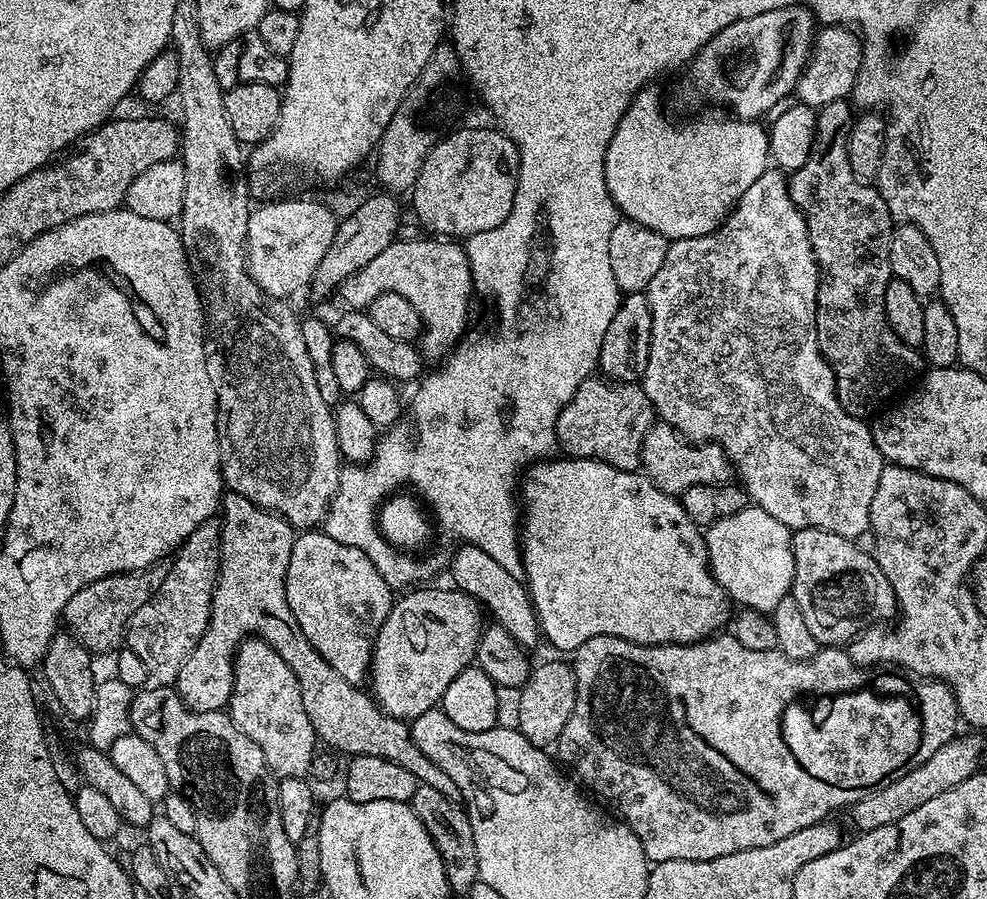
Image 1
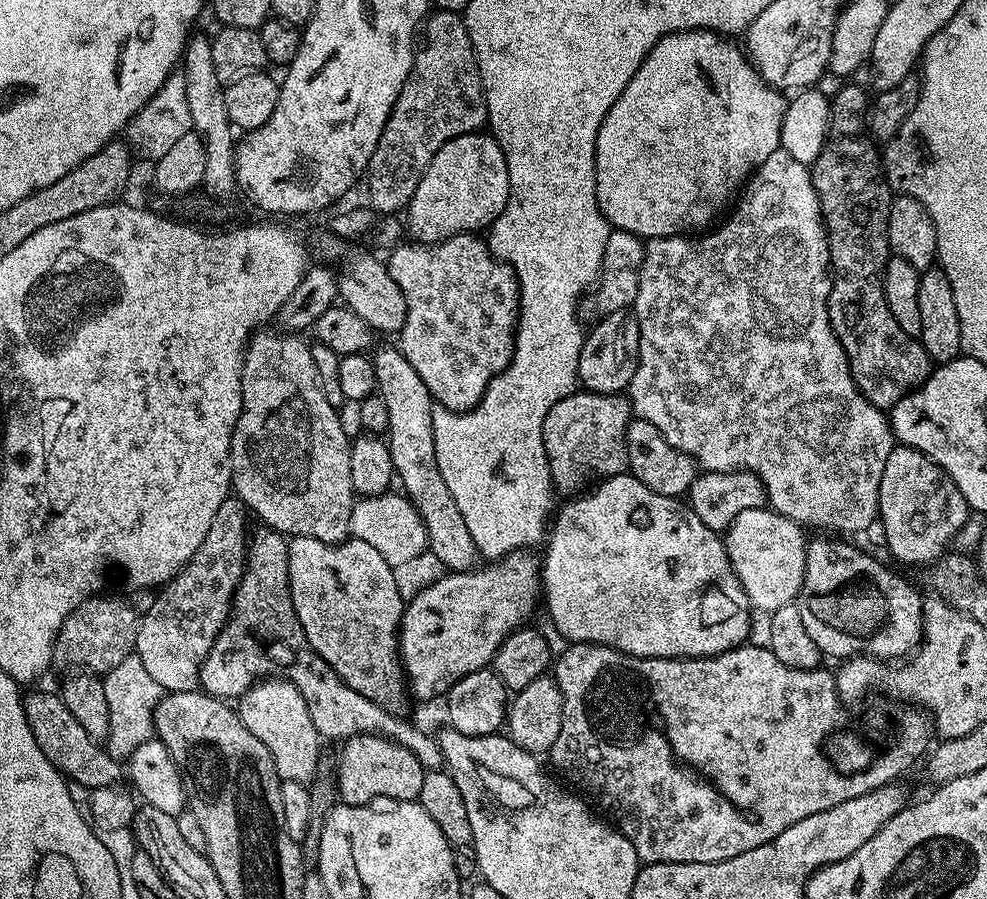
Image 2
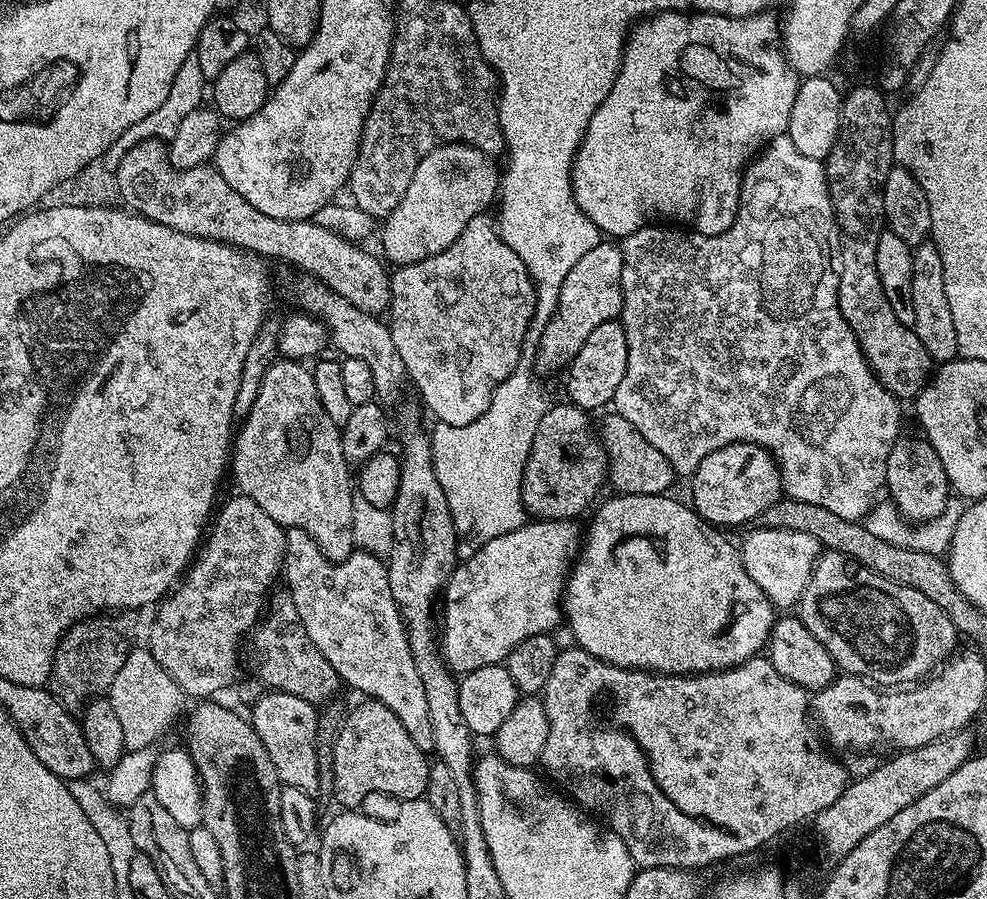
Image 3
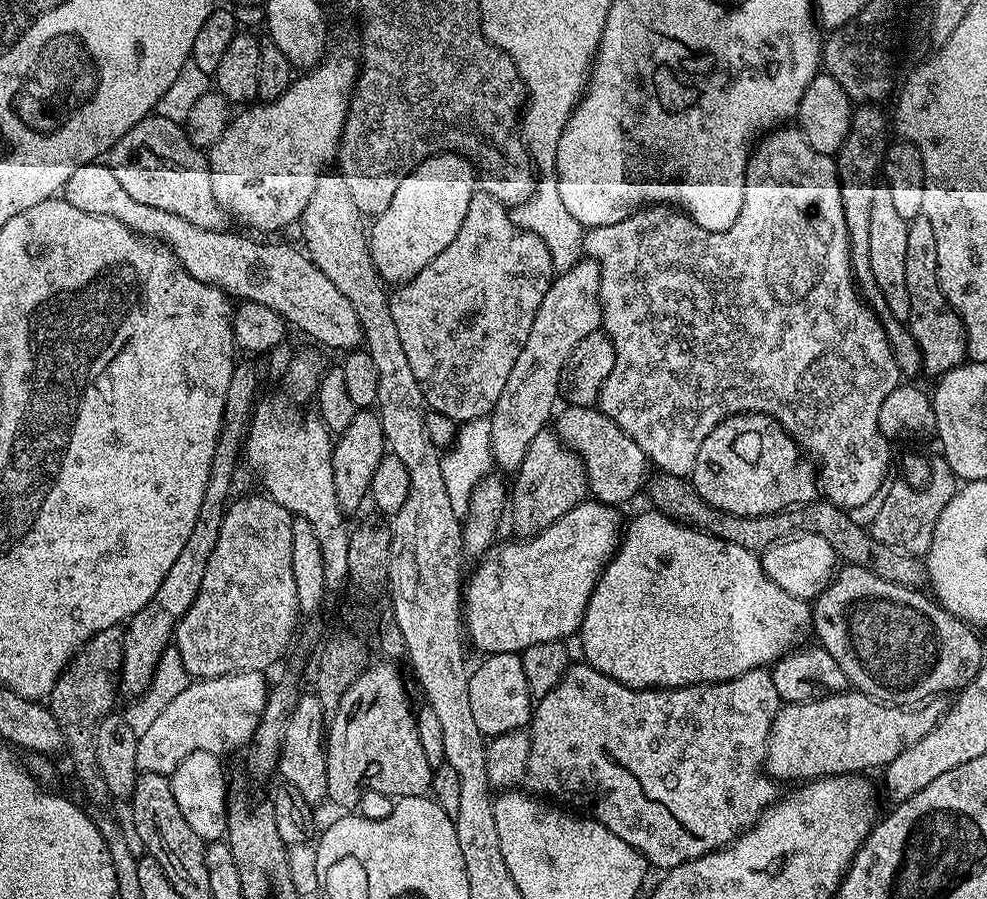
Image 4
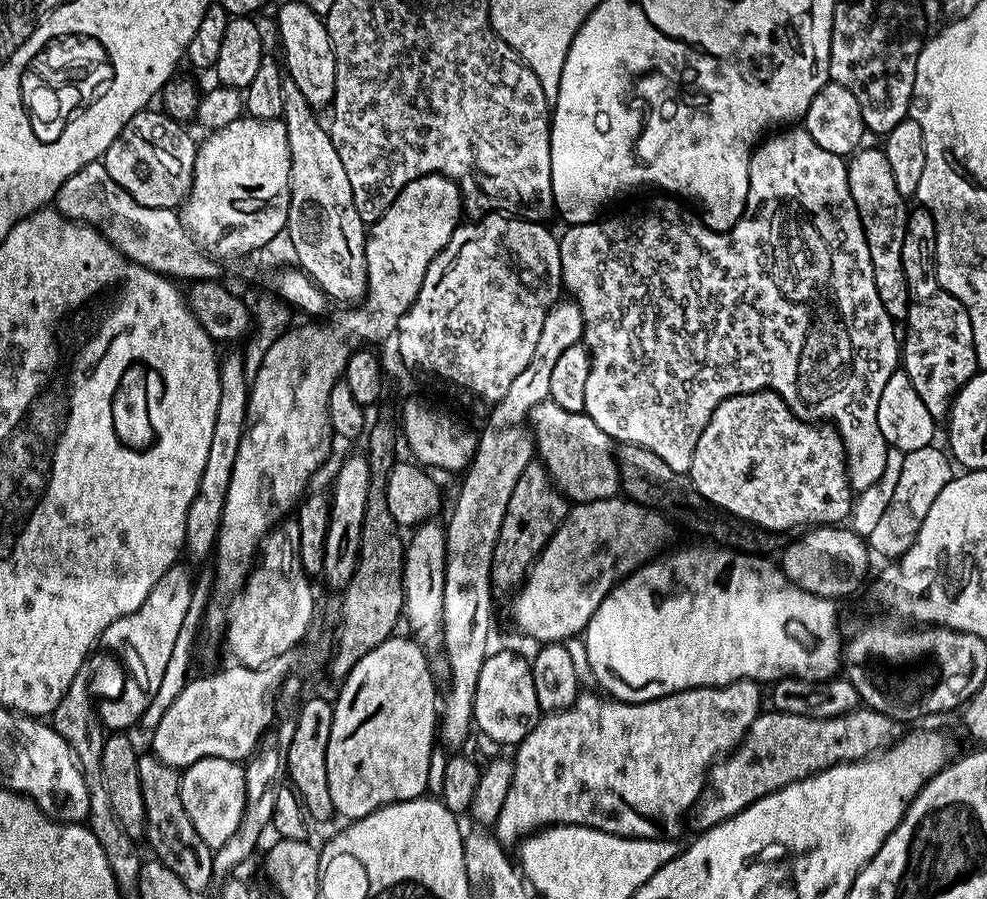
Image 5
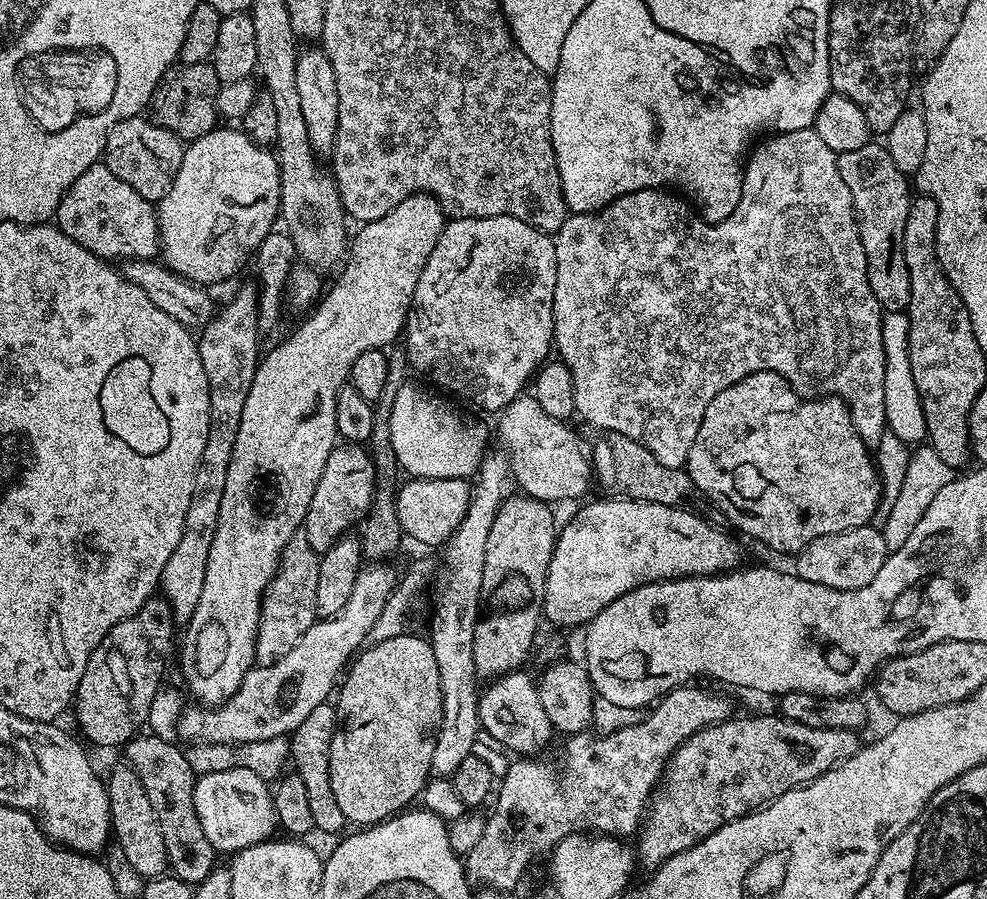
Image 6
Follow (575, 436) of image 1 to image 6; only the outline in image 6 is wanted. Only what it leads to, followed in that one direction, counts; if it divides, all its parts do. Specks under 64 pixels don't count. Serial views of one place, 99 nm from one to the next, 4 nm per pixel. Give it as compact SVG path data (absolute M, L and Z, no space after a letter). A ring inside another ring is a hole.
M523 494L505 495L496 511L494 526L486 538L486 562L482 566L482 590L480 591L480 617L474 626L474 666L481 681L491 682L499 677L525 667L524 659L536 640L536 631L544 616L544 591L550 558L556 549L558 523L545 501Z

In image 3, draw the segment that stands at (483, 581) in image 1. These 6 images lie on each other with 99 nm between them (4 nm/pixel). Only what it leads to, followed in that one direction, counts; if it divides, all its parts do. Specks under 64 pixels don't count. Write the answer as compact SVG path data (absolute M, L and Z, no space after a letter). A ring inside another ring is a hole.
M302 278L296 284L296 305L299 311L309 316L319 316L321 322L328 327L328 338L331 347L341 352L341 357L358 358L370 366L374 373L374 386L376 387L376 400L381 405L396 404L400 400L400 391L408 380L408 371L402 362L402 354L398 354L398 346L394 346L392 329L387 323L383 324L380 316L366 314L366 310L358 310L352 302L346 302L330 290L327 285L315 278Z

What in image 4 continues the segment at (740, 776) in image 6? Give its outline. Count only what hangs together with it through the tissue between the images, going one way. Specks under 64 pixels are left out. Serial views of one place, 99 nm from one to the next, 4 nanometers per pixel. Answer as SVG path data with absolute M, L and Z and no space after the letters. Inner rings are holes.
M855 690L805 704L784 704L772 723L768 756L762 767L777 782L807 782L826 776L868 774L871 768L883 770L902 750L910 750L914 742L930 734L942 715L942 708L936 704L893 706Z

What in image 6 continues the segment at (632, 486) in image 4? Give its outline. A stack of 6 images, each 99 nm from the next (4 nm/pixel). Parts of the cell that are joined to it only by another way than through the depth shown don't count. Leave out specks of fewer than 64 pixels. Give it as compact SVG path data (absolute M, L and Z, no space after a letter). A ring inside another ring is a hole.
M531 394L516 396L499 413L500 421L496 424L496 432L500 435L503 451L508 454L510 465L510 476L521 493L526 496L533 496L545 502L552 500L576 500L588 492L588 487L593 487L594 473L589 453L580 445L576 432L565 421L558 418L550 418L546 410L537 402L536 397Z

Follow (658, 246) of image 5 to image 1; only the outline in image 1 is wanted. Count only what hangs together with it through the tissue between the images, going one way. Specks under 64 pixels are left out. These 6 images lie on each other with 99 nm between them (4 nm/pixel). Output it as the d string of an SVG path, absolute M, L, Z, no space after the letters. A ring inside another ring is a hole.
M780 170L763 172L742 194L742 198L728 219L715 232L690 238L674 240L668 245L668 253L658 266L658 274L649 282L646 295L652 311L652 333L650 334L650 354L642 377L642 387L646 398L650 398L652 411L663 423L675 428L689 442L711 442L717 444L728 455L735 475L740 476L747 499L755 507L766 510L770 518L778 518L789 530L797 528L821 528L839 536L855 538L870 528L870 502L874 502L874 490L878 490L878 478L885 466L885 458L872 437L872 428L861 417L852 416L836 397L836 376L832 365L820 353L820 343L816 333L816 299L820 285L820 265L812 252L808 237L808 221L803 212L792 200L789 181Z

